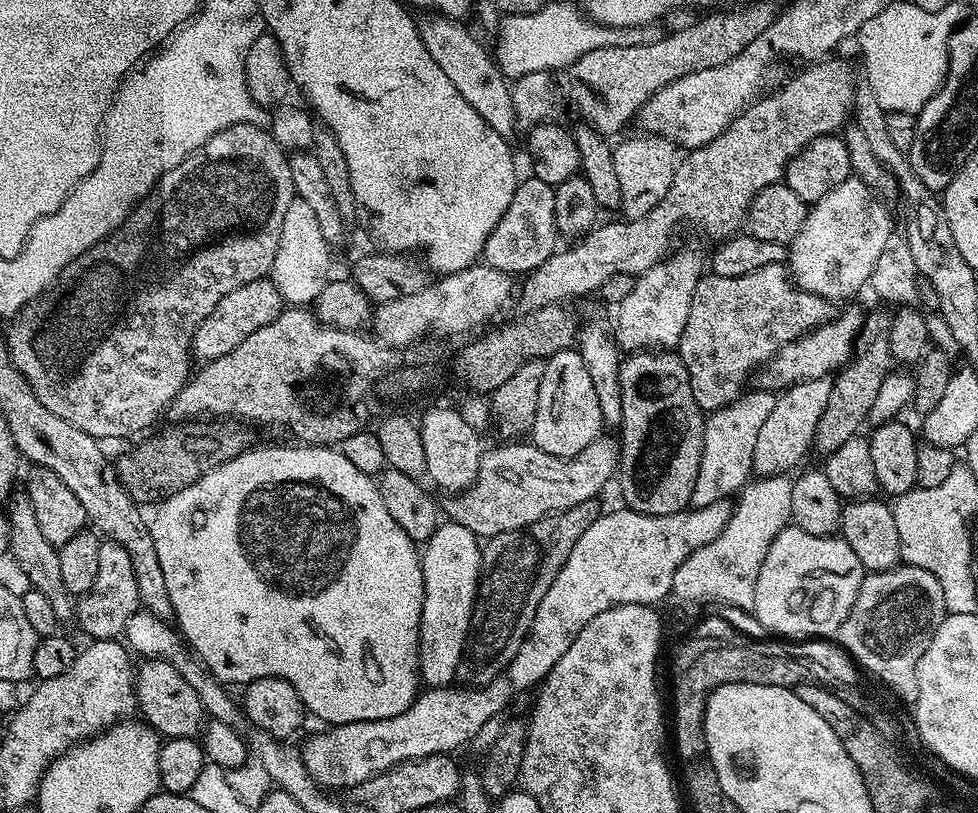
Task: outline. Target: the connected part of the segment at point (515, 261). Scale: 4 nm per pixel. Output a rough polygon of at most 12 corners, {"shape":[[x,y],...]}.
{"shape":[[521,179],[483,263],[533,272],[557,251],[555,187]]}

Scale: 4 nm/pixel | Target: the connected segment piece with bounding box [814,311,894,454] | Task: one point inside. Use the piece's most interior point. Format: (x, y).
(854, 387)

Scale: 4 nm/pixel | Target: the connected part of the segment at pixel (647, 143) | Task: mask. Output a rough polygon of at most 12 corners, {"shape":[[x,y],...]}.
{"shape":[[639,135],[612,149],[619,211],[650,214],[670,190],[677,145]]}

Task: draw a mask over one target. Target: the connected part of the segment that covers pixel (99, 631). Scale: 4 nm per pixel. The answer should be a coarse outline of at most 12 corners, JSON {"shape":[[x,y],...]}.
{"shape":[[101,543],[98,578],[75,619],[95,640],[124,636],[141,611],[130,554]]}

